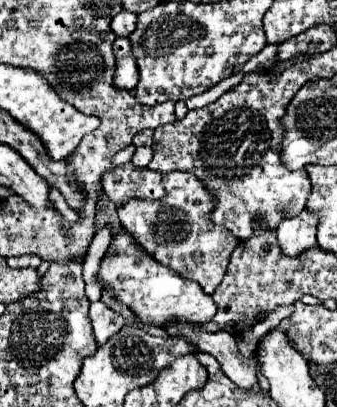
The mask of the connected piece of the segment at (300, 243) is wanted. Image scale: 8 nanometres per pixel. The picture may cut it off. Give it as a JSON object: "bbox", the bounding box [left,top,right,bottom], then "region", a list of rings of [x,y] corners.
{"bbox":[276,211,318,257],"region":[[[302,211],[302,215],[284,219],[276,229],[276,239],[284,255],[298,257],[304,251],[312,249],[316,243],[316,225],[318,219],[310,215],[308,211]]]}

